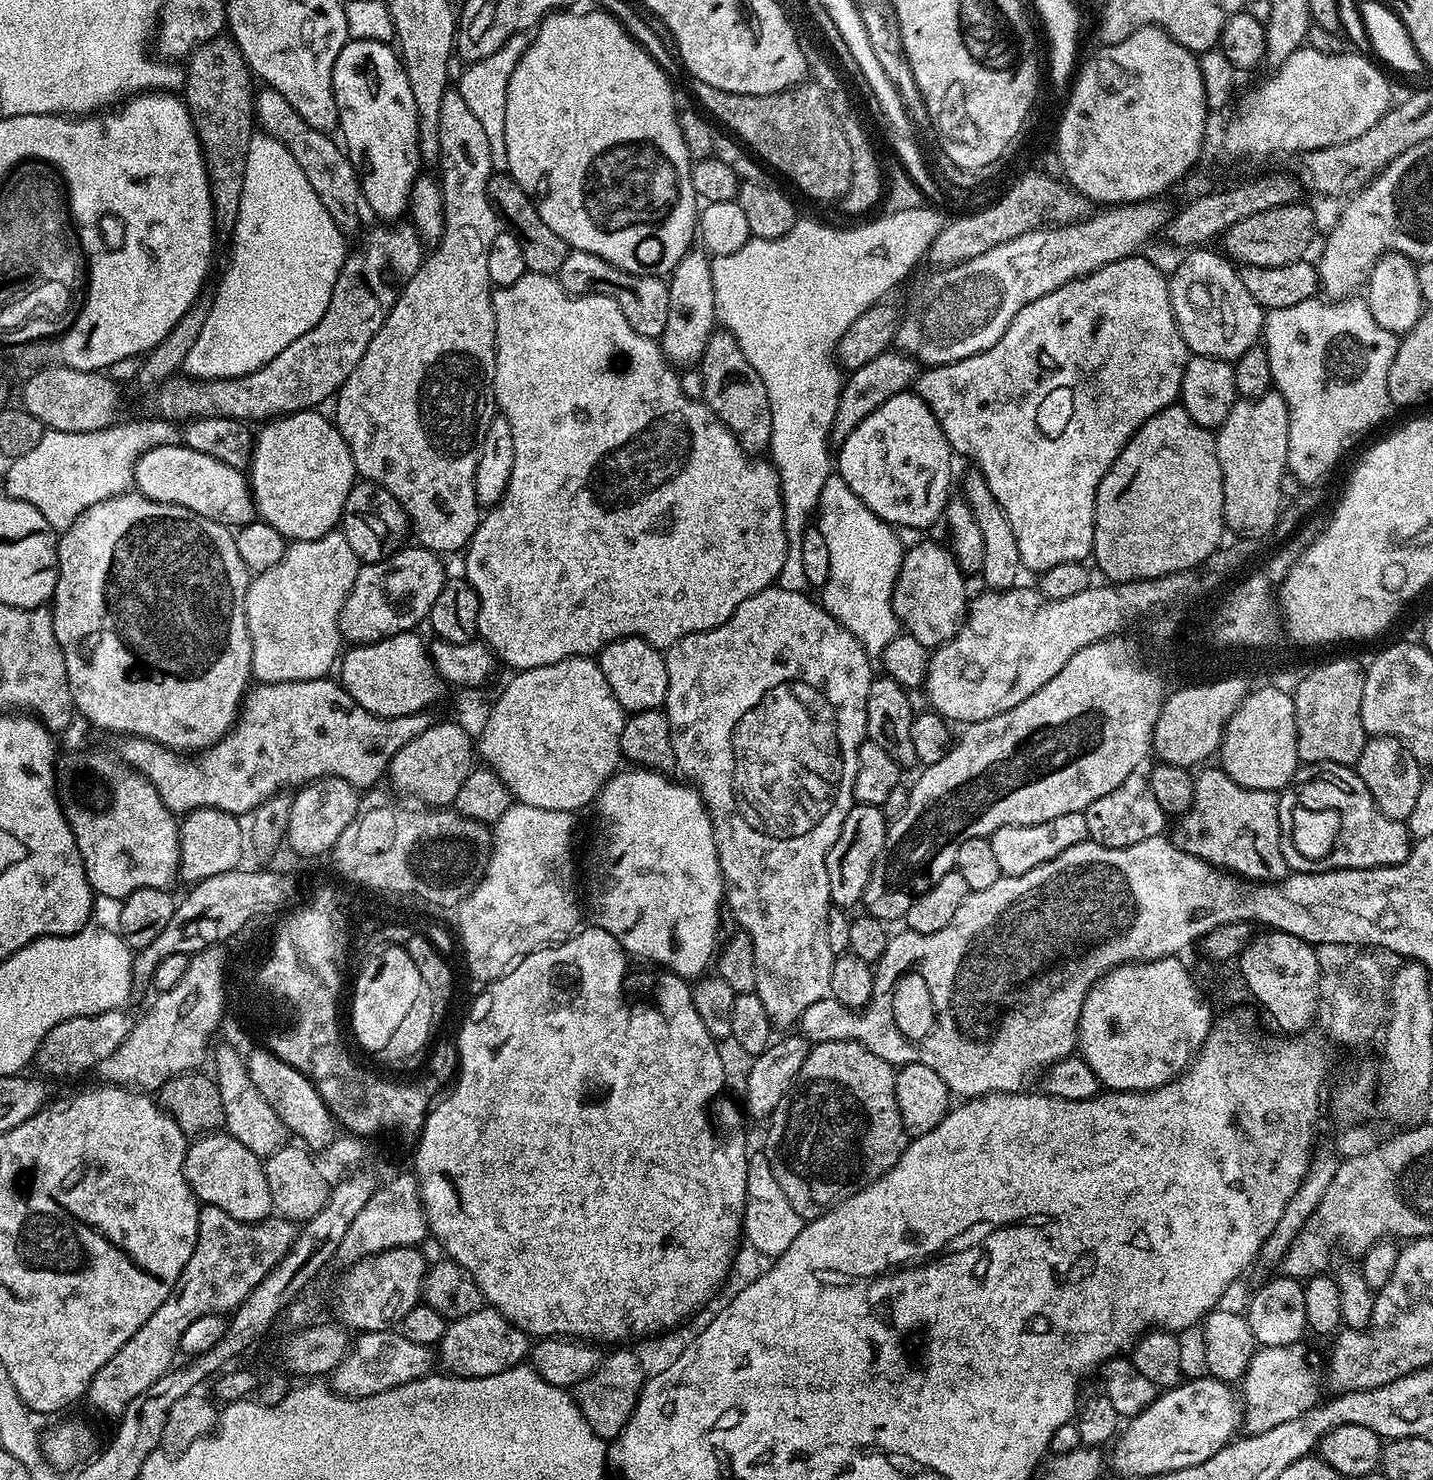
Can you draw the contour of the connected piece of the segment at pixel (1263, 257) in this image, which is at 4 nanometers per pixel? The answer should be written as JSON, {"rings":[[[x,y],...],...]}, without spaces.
{"rings":[[[1304,202],[1278,206],[1270,210],[1262,210],[1262,214],[1254,214],[1250,218],[1242,218],[1242,222],[1234,222],[1224,232],[1222,237],[1222,252],[1227,259],[1243,266],[1286,266],[1290,262],[1301,259],[1305,255],[1304,251],[1312,244],[1312,235],[1316,232],[1316,216],[1304,205]]]}

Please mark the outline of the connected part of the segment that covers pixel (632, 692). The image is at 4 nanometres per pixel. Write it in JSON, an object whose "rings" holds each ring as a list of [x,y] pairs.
{"rings":[[[623,636],[600,649],[598,663],[602,670],[602,678],[606,678],[614,698],[625,713],[663,709],[668,693],[668,675],[664,658],[665,653],[661,649],[637,636]]]}

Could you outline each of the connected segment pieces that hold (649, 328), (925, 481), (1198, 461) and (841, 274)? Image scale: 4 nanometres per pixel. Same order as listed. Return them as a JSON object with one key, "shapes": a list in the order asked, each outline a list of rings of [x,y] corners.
{"shapes":[[[[575,250],[569,251],[566,262],[562,262],[558,279],[561,286],[572,296],[612,296],[614,302],[618,302],[618,310],[622,310],[622,314],[626,314],[626,322],[630,322],[630,326],[634,326],[634,330],[638,330],[638,334],[658,338],[662,334],[662,330],[666,330],[666,314],[670,314],[667,279],[659,276],[639,276],[598,258],[598,254]]],[[[915,391],[899,392],[894,398],[882,402],[878,410],[874,410],[869,416],[862,418],[858,426],[854,426],[843,444],[839,445],[838,452],[838,475],[871,512],[878,514],[878,518],[893,526],[912,526],[928,530],[936,519],[939,521],[943,517],[950,499],[948,487],[952,484],[954,453],[940,423]]],[[[1179,403],[1171,404],[1169,408],[1163,408],[1158,414],[1154,414],[1143,426],[1130,438],[1128,445],[1118,454],[1118,458],[1106,470],[1102,482],[1096,491],[1096,509],[1094,510],[1094,542],[1092,543],[1092,556],[1100,567],[1100,572],[1105,581],[1121,584],[1131,580],[1149,580],[1159,576],[1171,576],[1173,574],[1187,573],[1187,568],[1199,569],[1205,560],[1221,547],[1220,540],[1226,536],[1224,523],[1224,499],[1222,498],[1222,466],[1218,466],[1218,454],[1216,453],[1216,438],[1209,429],[1196,424],[1194,418],[1190,418],[1188,411]]],[[[923,206],[918,209],[901,210],[898,213],[880,214],[877,220],[872,220],[869,224],[864,224],[861,228],[827,228],[824,224],[815,224],[812,220],[801,219],[782,238],[773,240],[758,240],[749,238],[740,250],[734,250],[734,254],[725,256],[712,256],[712,278],[714,280],[714,306],[716,307],[717,321],[722,325],[723,331],[729,332],[742,346],[742,354],[746,354],[746,362],[758,370],[762,382],[766,386],[766,394],[770,398],[770,418],[772,419],[772,437],[768,443],[770,449],[770,459],[776,466],[776,473],[780,475],[780,493],[782,494],[782,510],[784,511],[784,529],[786,530],[786,560],[782,562],[780,571],[779,587],[790,592],[804,592],[809,587],[806,578],[806,570],[802,566],[802,534],[810,527],[811,518],[820,506],[820,495],[822,486],[826,486],[826,478],[833,475],[834,460],[828,457],[830,449],[830,437],[832,434],[832,423],[834,414],[838,410],[840,401],[840,390],[842,387],[842,368],[834,359],[836,354],[836,344],[850,330],[854,318],[858,318],[866,310],[870,310],[872,304],[881,303],[884,296],[899,280],[904,280],[912,272],[912,267],[916,262],[922,260],[928,252],[928,247],[934,242],[934,238],[943,230],[946,220],[940,217],[937,210],[932,206]]]]}

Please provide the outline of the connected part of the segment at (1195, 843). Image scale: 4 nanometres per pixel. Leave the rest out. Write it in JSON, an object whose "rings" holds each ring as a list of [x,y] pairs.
{"rings":[[[1219,766],[1205,767],[1201,776],[1195,777],[1196,789],[1194,802],[1190,810],[1175,821],[1170,839],[1182,850],[1194,854],[1199,860],[1205,860],[1213,868],[1219,868],[1229,874],[1235,874],[1253,882],[1275,882],[1289,875],[1288,864],[1282,858],[1280,845],[1280,827],[1278,826],[1278,810],[1280,798],[1277,793],[1266,790],[1250,790],[1246,786],[1238,786],[1225,774]]]}

